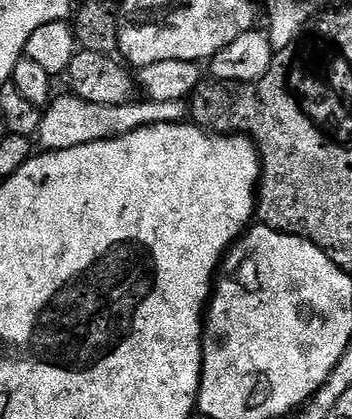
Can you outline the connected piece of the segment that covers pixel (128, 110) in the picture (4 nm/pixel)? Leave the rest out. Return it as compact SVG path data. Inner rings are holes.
M73 94L56 95L44 109L37 137L38 147L47 152L72 149L74 146L85 145L89 142L107 140L110 136L124 136L150 124L178 124L186 121L189 116L188 105L181 100L177 102L147 100L142 102L143 104L135 103L101 106L93 102L85 102Z

